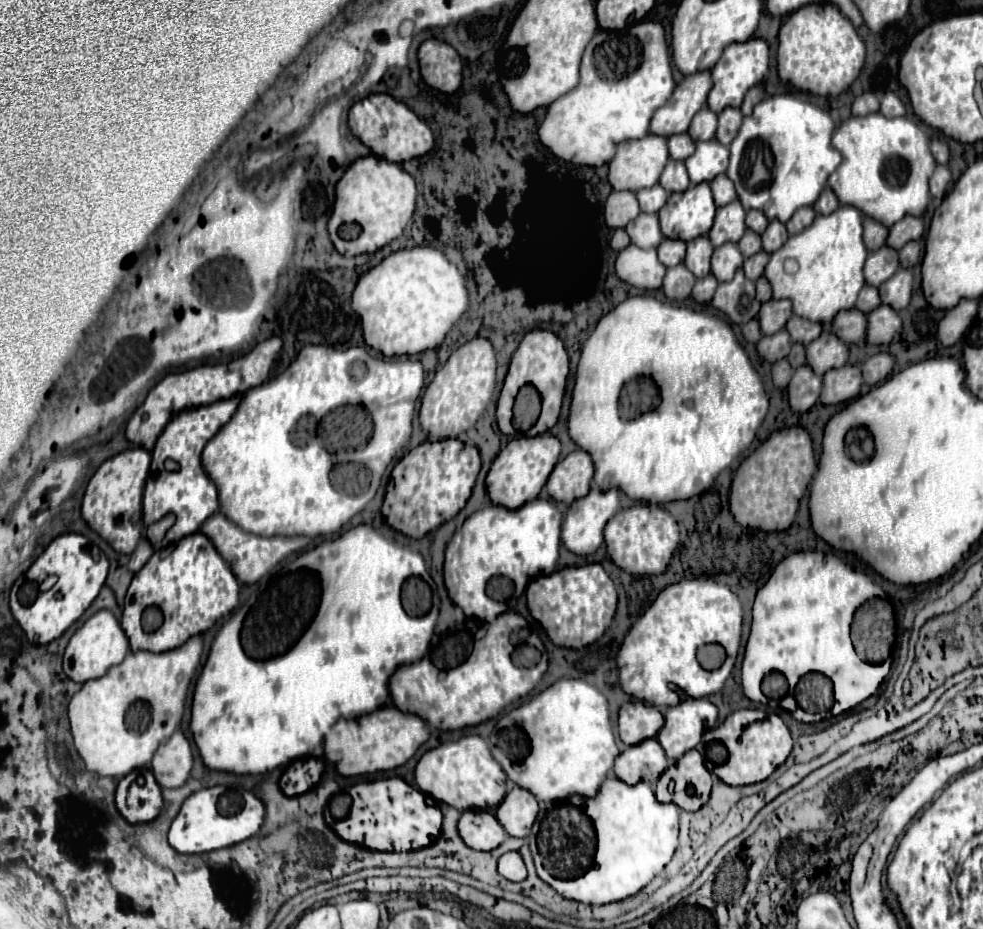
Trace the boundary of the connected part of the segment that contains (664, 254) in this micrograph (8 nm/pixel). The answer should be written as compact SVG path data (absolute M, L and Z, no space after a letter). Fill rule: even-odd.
M663 238L663 242L657 246L657 252L659 252L659 260L669 268L669 266L675 266L683 260L683 254L685 254L685 242L679 242L679 240L671 240L671 238Z

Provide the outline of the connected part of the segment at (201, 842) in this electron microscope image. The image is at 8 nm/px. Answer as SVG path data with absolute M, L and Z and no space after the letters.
M213 786L193 792L181 806L169 830L169 844L181 854L201 854L233 846L251 838L263 824L265 804L249 790L235 786Z

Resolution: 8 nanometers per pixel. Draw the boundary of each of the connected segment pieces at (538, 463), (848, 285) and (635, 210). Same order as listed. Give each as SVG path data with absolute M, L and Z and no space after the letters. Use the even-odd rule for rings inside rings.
M539 434L533 438L513 438L495 458L489 474L487 474L487 492L493 504L507 506L509 510L517 510L523 502L531 502L537 498L541 488L547 482L557 458L561 454L561 442L551 434Z
M839 206L829 216L817 216L807 230L789 236L789 240L771 254L765 268L765 276L773 288L773 298L787 298L793 304L793 314L811 318L811 322L821 322L823 326L831 326L839 310L849 310L855 306L857 294L865 286L863 264L867 258L867 248L861 234L861 212L853 206Z
M621 190L611 192L605 202L605 222L611 228L625 228L627 222L635 220L639 214L639 204L635 192Z

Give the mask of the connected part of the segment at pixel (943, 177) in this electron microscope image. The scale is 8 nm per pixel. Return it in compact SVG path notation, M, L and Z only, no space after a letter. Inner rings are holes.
M939 164L939 166L935 168L935 172L933 172L933 176L929 178L929 192L931 192L931 196L933 196L935 200L943 200L943 196L945 196L945 192L947 192L949 180L951 180L949 168Z

